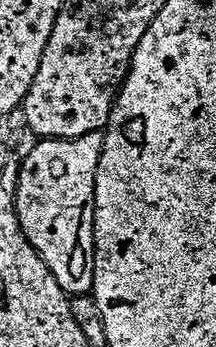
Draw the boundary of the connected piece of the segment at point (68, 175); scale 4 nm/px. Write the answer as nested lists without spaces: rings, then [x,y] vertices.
[[[101,131],[86,132],[77,138],[46,138],[20,162],[16,185],[16,215],[24,235],[42,256],[50,272],[58,280],[64,293],[87,294],[94,280],[94,252],[92,251],[92,225],[94,224],[94,184],[96,169],[102,152],[104,135]]]

